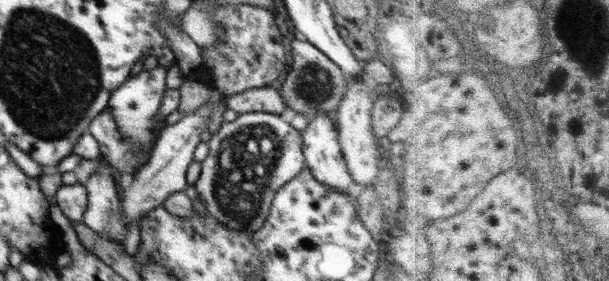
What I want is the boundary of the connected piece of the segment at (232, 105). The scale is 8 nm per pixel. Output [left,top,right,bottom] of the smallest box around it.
[224,86,287,115]

